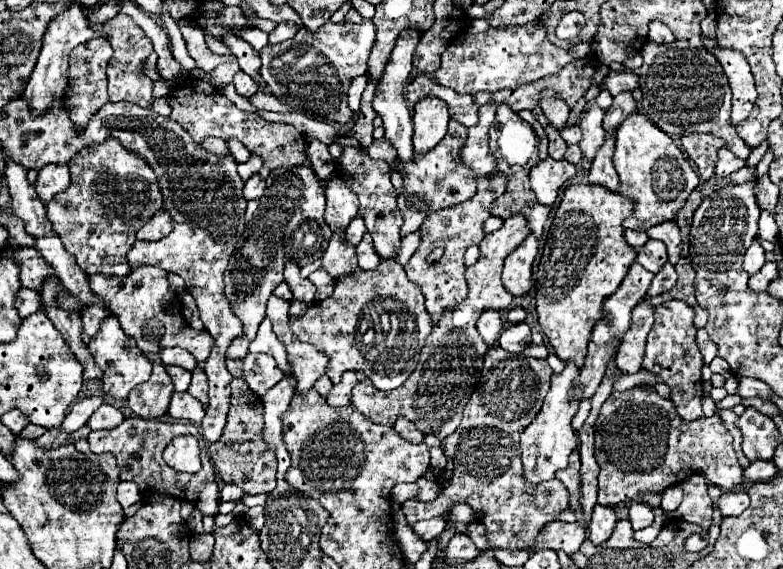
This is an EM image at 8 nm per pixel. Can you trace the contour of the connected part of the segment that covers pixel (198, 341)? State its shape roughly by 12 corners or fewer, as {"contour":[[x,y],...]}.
{"contour":[[138,266],[124,278],[90,276],[144,354],[180,346],[198,362],[214,348],[194,330],[168,272]]}

